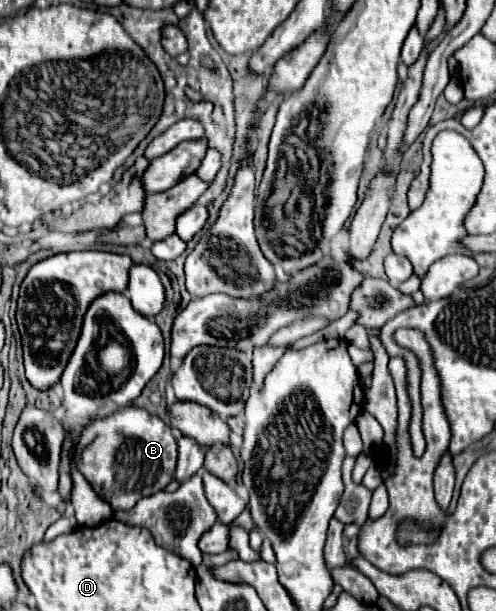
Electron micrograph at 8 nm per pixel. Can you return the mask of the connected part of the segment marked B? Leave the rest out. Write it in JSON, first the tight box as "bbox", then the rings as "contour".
{"bbox":[73,406,177,510],"contour":[[[127,406],[105,420],[89,422],[77,442],[73,460],[87,482],[105,498],[113,510],[129,510],[141,498],[161,492],[175,474],[177,440],[171,428],[145,408]]]}

